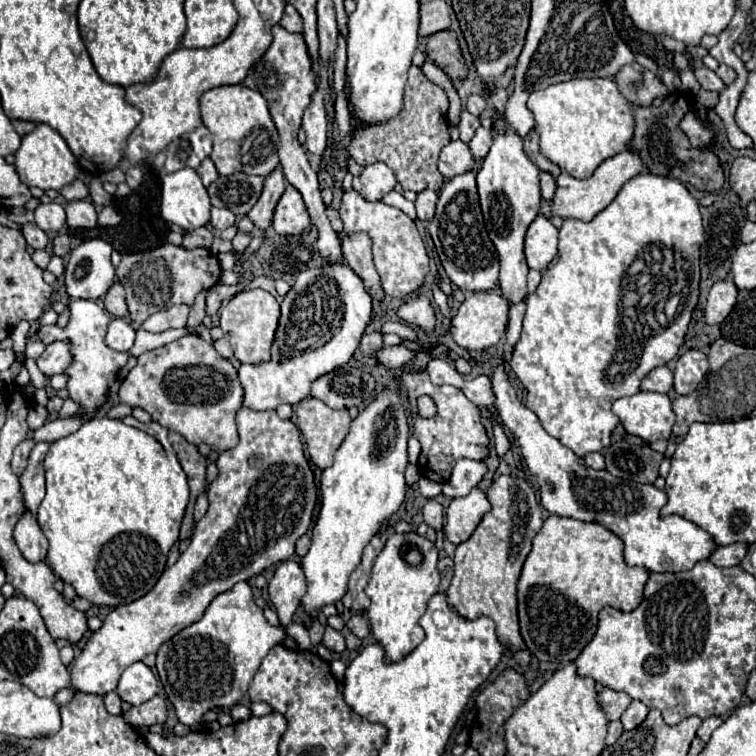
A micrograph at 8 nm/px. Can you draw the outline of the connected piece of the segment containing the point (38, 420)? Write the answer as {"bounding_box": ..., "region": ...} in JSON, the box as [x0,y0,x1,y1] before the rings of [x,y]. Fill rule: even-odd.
{"bounding_box":[27,405,48,430],"region":[[[34,405],[30,408],[27,415],[27,424],[31,430],[36,430],[42,427],[48,418],[48,411],[46,407]]]}

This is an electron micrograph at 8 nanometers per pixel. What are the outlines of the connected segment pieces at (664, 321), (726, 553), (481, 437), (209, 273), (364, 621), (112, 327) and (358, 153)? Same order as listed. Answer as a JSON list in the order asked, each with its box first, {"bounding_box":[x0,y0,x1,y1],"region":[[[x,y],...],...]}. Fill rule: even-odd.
[{"bounding_box":[509,173,705,457],"region":[[[639,173],[637,177],[629,179],[623,189],[617,193],[617,197],[611,201],[609,207],[605,207],[601,213],[597,213],[591,221],[579,221],[579,219],[565,219],[563,227],[559,229],[559,261],[555,265],[549,265],[543,271],[543,279],[537,287],[537,291],[527,299],[527,313],[523,319],[523,331],[521,339],[515,345],[513,359],[509,361],[511,369],[527,389],[527,401],[525,405],[539,417],[539,423],[543,429],[559,439],[565,447],[569,447],[579,457],[585,457],[593,451],[603,451],[611,443],[611,433],[619,425],[617,417],[611,413],[611,405],[627,395],[639,393],[641,379],[655,367],[667,365],[671,359],[677,357],[679,347],[685,341],[687,325],[691,321],[691,315],[699,301],[699,255],[701,245],[705,241],[705,229],[701,221],[701,211],[697,199],[687,191],[687,187],[681,181],[675,181],[673,177],[661,177],[653,173]]]},{"bounding_box":[709,543,749,567],"region":[[[733,543],[733,545],[717,547],[717,551],[709,557],[709,561],[713,561],[717,567],[733,567],[743,561],[743,557],[747,555],[747,549],[749,549],[749,543]]]},{"bounding_box":[405,373,487,483],"region":[[[409,373],[405,375],[405,385],[409,391],[409,401],[417,407],[417,399],[421,395],[429,395],[435,401],[437,415],[435,417],[421,417],[419,413],[413,417],[415,427],[413,435],[421,443],[421,455],[419,455],[419,471],[421,475],[437,481],[437,483],[447,483],[447,477],[451,477],[451,469],[457,459],[485,459],[487,457],[487,433],[485,427],[481,425],[481,415],[475,403],[471,403],[461,389],[451,387],[451,385],[433,385],[429,381],[429,375],[423,373]]]},{"bounding_box":[117,243,221,323],"region":[[[171,243],[145,253],[125,253],[117,267],[117,279],[127,291],[129,317],[137,323],[143,323],[149,315],[173,305],[193,305],[201,291],[219,283],[219,277],[221,265],[209,249],[185,249]]]},{"bounding_box":[347,613,369,639],"region":[[[355,613],[349,621],[347,621],[347,627],[359,637],[359,639],[365,639],[369,635],[369,619],[365,613]]]},{"bounding_box":[105,319,135,351],"region":[[[113,319],[109,323],[105,343],[115,351],[129,351],[135,343],[135,329],[127,319]]]},{"bounding_box":[347,65,451,193],"region":[[[411,65],[403,101],[403,109],[391,121],[353,127],[349,133],[347,153],[359,165],[369,165],[377,161],[387,163],[403,189],[411,189],[415,193],[423,189],[439,191],[445,179],[437,169],[437,159],[441,147],[451,141],[447,131],[447,95],[439,85],[427,81],[421,67]]]}]

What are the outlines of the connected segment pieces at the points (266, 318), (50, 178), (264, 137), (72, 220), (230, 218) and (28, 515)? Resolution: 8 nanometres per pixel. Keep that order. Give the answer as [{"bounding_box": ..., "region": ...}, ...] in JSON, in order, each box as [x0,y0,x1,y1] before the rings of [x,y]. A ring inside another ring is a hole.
[{"bounding_box":[221,289,279,363],"region":[[[253,289],[253,291],[243,291],[235,295],[221,311],[221,329],[225,333],[225,339],[231,343],[235,357],[241,363],[263,363],[269,361],[269,349],[275,337],[277,321],[279,321],[279,303],[277,299],[263,291],[263,289]]]},{"bounding_box":[15,125,79,191],"region":[[[37,125],[29,135],[23,137],[23,143],[15,153],[15,167],[25,185],[41,187],[43,191],[47,189],[61,191],[63,187],[71,185],[79,175],[79,163],[75,155],[67,147],[65,139],[49,125]]]},{"bounding_box":[199,85,277,175],"region":[[[225,85],[209,89],[199,99],[203,125],[213,133],[213,153],[219,175],[233,175],[237,171],[249,175],[269,175],[277,165],[277,129],[271,121],[267,101],[255,89],[245,85]]]},{"bounding_box":[65,201,97,229],"region":[[[71,201],[65,207],[67,211],[67,225],[71,229],[93,229],[97,227],[97,209],[91,201]]]},{"bounding_box":[211,209,235,231],"region":[[[211,209],[211,225],[219,231],[223,231],[229,225],[235,225],[235,215],[229,209]]]},{"bounding_box":[15,511,47,563],"region":[[[25,511],[15,525],[15,543],[21,549],[23,557],[31,563],[45,561],[47,555],[47,537],[39,529],[37,517],[31,511]]]}]

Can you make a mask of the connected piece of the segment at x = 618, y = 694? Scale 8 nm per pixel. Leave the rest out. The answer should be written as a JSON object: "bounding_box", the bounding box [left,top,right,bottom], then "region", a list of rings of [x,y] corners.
{"bounding_box":[599,689,631,721],"region":[[[603,689],[603,691],[599,693],[599,703],[603,705],[607,719],[609,719],[609,721],[617,721],[617,719],[623,715],[623,711],[629,707],[631,697],[629,697],[627,693],[623,693],[623,691]]]}

